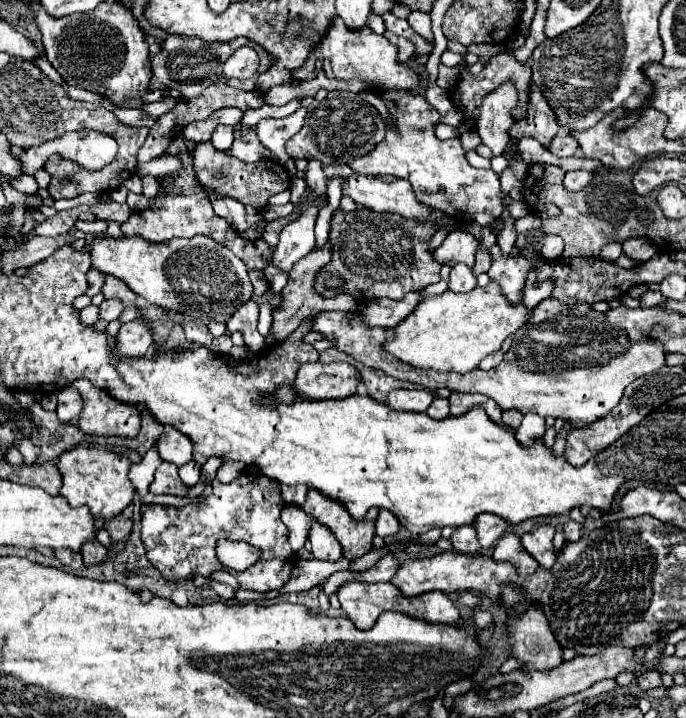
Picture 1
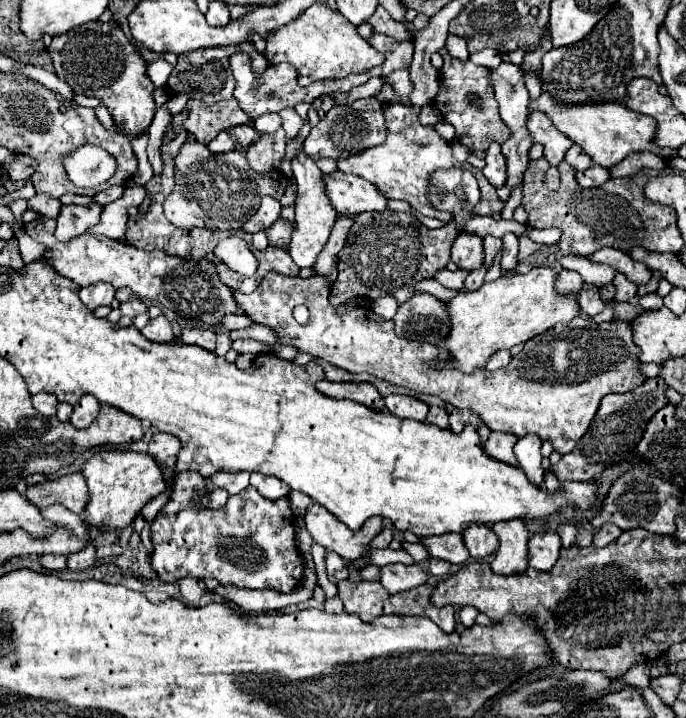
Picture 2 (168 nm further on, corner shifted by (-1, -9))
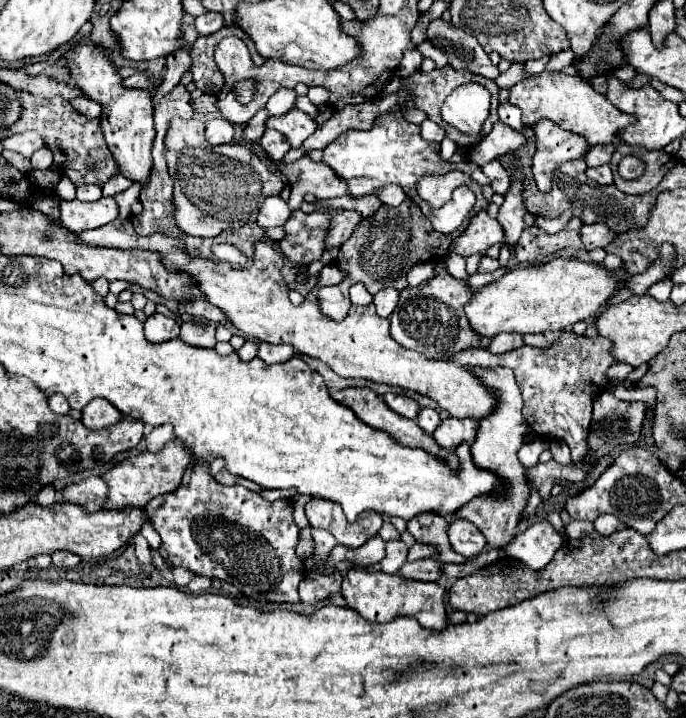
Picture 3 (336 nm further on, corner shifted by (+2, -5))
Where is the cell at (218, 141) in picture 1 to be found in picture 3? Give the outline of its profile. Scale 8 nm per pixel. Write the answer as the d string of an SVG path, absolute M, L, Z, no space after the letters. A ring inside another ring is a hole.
M213 117L207 121L205 137L211 145L223 145L233 143L233 125L223 117Z

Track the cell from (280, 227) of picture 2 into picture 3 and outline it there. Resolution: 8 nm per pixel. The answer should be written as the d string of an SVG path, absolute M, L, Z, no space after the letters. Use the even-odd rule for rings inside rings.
M293 211L289 221L283 225L285 237L279 241L280 250L289 261L309 265L323 255L325 233L329 229L329 215L315 211L303 213Z

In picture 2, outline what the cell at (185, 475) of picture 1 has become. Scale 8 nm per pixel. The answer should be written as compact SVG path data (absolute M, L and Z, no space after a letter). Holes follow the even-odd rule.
M192 471L178 473L170 501L158 511L152 523L152 567L162 581L180 581L184 577L214 577L222 585L244 589L272 589L290 593L300 585L300 565L292 511L288 499L264 499L254 487L232 495L226 507L218 511L198 509L204 495L204 479ZM238 537L240 541L226 541Z

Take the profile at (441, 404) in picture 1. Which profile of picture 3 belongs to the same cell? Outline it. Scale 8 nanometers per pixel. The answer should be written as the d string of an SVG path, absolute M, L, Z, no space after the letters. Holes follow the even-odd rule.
M421 409L419 411L419 417L417 417L417 425L425 431L425 433L433 433L441 423L441 417L435 409Z

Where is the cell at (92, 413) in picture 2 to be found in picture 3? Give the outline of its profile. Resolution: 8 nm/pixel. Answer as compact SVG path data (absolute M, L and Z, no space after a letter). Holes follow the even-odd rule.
M91 399L81 413L81 423L89 429L109 427L121 419L121 411L117 411L111 403L105 403L105 399Z

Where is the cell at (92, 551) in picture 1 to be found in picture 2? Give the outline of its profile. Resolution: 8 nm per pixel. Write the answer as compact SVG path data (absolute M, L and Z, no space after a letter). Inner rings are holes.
M94 545L88 547L88 549L84 549L84 551L80 551L80 553L72 553L72 555L68 557L66 567L72 569L72 571L84 571L84 569L90 569L90 567L94 565L94 561L96 561L94 555L96 555Z

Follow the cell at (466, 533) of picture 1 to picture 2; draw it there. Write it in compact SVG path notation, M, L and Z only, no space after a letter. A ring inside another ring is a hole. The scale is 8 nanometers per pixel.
M444 533L444 535L434 535L434 537L420 537L420 543L428 549L430 557L434 559L444 559L450 563L464 563L468 561L468 549L462 543L460 533Z

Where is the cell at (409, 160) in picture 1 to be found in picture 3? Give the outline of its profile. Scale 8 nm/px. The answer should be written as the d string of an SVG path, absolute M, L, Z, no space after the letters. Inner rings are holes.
M395 109L395 111L387 111L387 113L381 113L377 119L375 119L375 125L371 131L347 131L343 133L337 141L333 141L331 145L327 145L323 149L323 163L327 163L339 177L347 179L349 183L349 193L351 195L373 195L375 191L379 191L383 185L401 185L403 191L419 205L423 207L423 203L419 201L419 195L415 191L415 183L421 175L425 173L435 173L435 171L451 171L451 169L461 169L461 171L467 171L471 177L475 177L475 181L479 185L489 185L489 179L483 175L481 167L473 165L471 161L469 163L451 163L451 161L445 161L441 159L439 155L439 145L437 143L429 143L421 137L421 127L415 125L415 123L409 123L403 115L401 115L401 109Z

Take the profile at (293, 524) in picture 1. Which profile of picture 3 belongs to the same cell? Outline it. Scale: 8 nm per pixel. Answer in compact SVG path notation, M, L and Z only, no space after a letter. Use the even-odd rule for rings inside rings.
M349 569L343 577L341 593L347 601L347 607L355 609L363 619L387 623L395 617L409 615L415 617L423 627L443 631L447 627L447 611L445 611L445 589L439 583L417 583L401 579L397 573L387 575L381 571L367 573L363 569Z

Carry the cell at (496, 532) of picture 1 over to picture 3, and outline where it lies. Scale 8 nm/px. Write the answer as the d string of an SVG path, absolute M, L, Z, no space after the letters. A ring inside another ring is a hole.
M459 517L453 519L449 525L449 541L451 541L451 547L467 559L479 555L483 551L483 547L487 545L481 531L477 531L477 527L473 527L473 523L459 519Z

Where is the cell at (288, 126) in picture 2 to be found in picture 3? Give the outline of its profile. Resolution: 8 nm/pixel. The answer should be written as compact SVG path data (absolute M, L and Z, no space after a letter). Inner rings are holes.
M281 89L281 91L277 91L275 95L269 97L265 109L271 115L283 115L285 111L289 111L289 107L295 105L295 99L297 99L297 95L295 95L293 89Z

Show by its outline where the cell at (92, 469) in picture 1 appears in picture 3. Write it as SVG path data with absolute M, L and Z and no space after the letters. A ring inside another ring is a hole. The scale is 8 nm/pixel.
M179 439L169 441L159 453L139 453L133 459L123 459L113 469L109 469L103 475L103 481L109 487L107 501L103 503L103 509L123 509L123 507L145 507L153 497L163 495L167 491L173 491L179 487L185 467L191 463L191 453L185 449L185 445Z

